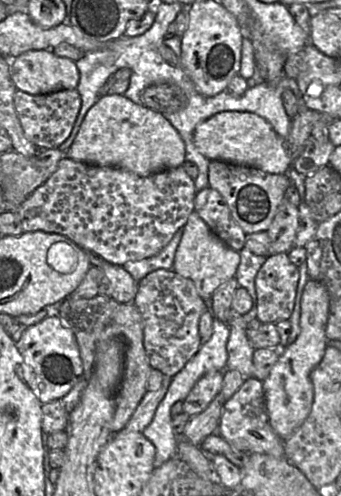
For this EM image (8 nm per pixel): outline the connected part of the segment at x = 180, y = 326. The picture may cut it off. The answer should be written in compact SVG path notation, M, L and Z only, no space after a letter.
M159 269L139 282L134 304L142 316L143 342L150 367L173 378L201 347L199 320L207 310L206 302L199 296L191 280L178 275L173 269Z

